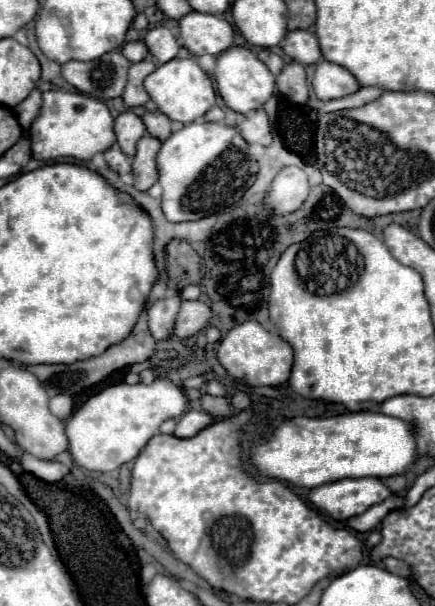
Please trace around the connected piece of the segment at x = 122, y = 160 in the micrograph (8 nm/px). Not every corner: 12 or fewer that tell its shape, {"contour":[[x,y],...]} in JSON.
{"contour":[[117,145],[105,151],[105,161],[121,175],[131,171],[131,159]]}

